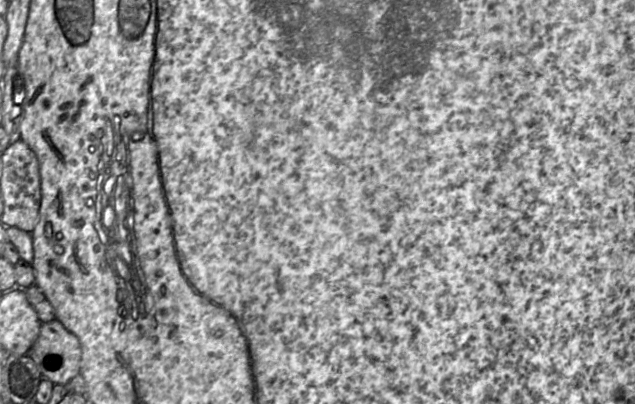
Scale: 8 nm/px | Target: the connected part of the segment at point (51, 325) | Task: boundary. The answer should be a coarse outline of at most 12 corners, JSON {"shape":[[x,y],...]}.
{"shape":[[56,318],[41,324],[29,355],[42,377],[80,374],[80,341]]}

